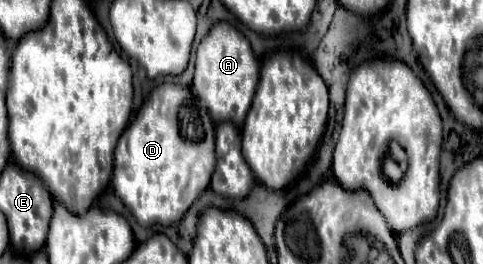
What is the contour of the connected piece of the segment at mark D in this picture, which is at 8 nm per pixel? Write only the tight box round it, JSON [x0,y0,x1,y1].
[112,83,216,225]

